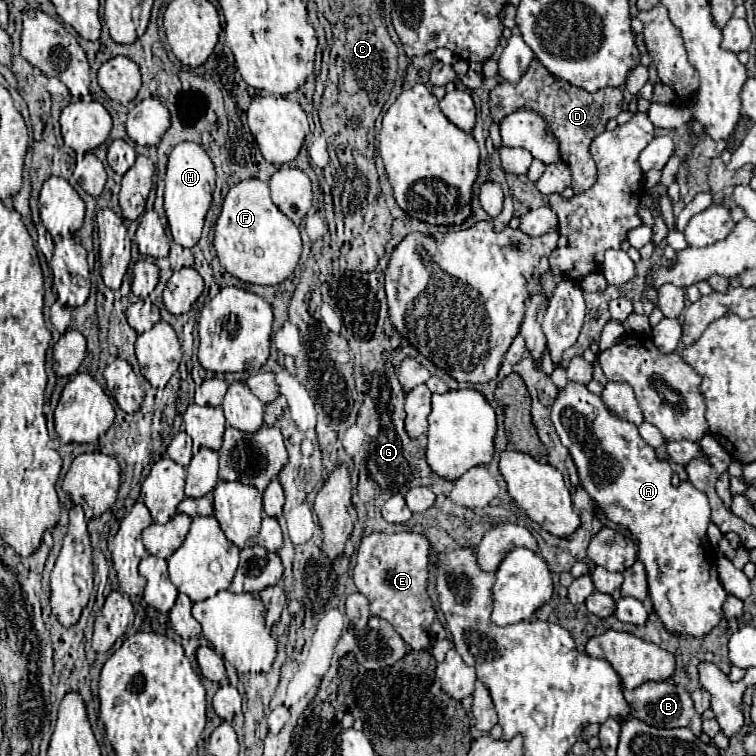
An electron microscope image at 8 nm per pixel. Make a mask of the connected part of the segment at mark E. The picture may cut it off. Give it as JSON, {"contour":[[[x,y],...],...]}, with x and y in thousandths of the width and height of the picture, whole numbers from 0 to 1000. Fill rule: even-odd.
{"contour":[[[492,705],[479,713],[471,750],[468,771],[476,784],[489,792],[489,811],[511,819],[545,858],[563,858],[569,853],[569,829],[577,819],[571,798],[563,787],[566,766],[566,734],[569,718],[553,705]]]}

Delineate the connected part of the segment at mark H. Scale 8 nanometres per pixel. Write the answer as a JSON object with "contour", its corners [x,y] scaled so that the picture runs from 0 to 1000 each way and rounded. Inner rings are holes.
{"contour":[[[243,187],[235,189],[222,205],[222,221],[217,234],[217,276],[230,319],[241,327],[257,327],[267,311],[270,287],[275,282],[283,253],[283,218],[267,192]]]}

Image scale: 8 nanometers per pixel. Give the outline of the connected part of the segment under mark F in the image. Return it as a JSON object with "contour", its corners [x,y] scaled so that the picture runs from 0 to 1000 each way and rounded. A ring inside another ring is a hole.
{"contour":[[[325,237],[304,247],[283,300],[283,329],[294,353],[323,374],[368,377],[392,356],[399,316],[394,300],[360,269],[354,242]]]}

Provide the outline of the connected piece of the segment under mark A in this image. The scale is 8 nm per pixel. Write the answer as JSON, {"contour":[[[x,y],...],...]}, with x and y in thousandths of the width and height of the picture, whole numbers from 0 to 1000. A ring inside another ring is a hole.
{"contour":[[[751,504],[751,509],[738,517],[738,525],[730,536],[730,560],[743,589],[751,591],[765,618],[765,628],[775,652],[791,668],[804,668],[799,671],[799,681],[807,689],[833,700],[836,708],[844,713],[844,739],[854,750],[860,792],[881,832],[918,843],[937,840],[952,824],[955,798],[963,787],[950,769],[947,731],[934,710],[934,697],[939,692],[937,657],[929,649],[918,647],[915,639],[899,639],[899,644],[889,644],[886,612],[868,607],[868,597],[849,583],[841,562],[810,549],[796,536],[794,522],[780,520],[775,509]]]}

